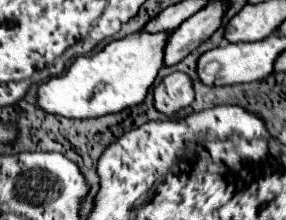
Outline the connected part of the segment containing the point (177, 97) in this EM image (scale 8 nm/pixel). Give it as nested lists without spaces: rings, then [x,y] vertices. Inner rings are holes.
[[[173,72],[155,86],[153,94],[155,108],[167,116],[173,116],[193,102],[193,84],[189,84],[189,76],[185,76],[185,72]]]

